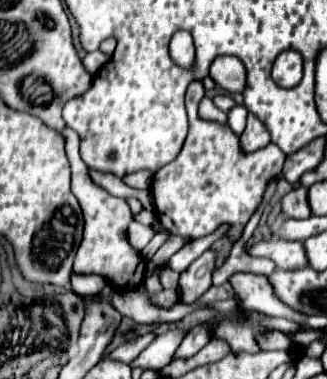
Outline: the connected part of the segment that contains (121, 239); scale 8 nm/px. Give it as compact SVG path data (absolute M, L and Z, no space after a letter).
M67 128L63 134L67 138L67 158L71 162L71 192L77 196L85 218L83 240L77 250L72 270L77 274L93 273L109 278L113 288L117 290L135 290L145 278L145 262L141 252L135 250L127 240L127 226L133 222L133 212L125 198L115 198L105 188L93 182L93 178L89 176L89 168L79 156L79 134L71 128Z

